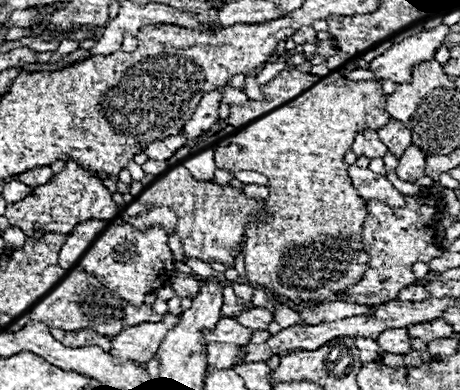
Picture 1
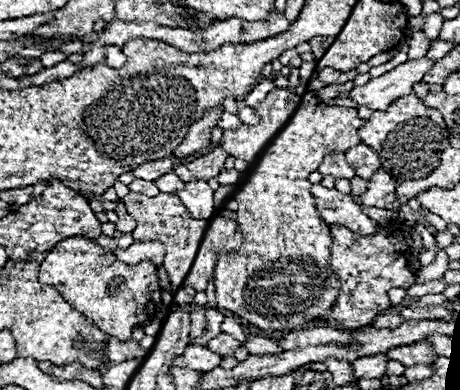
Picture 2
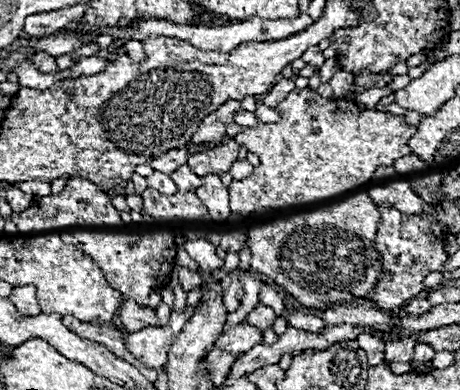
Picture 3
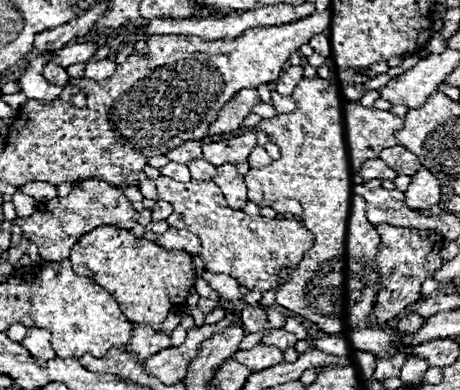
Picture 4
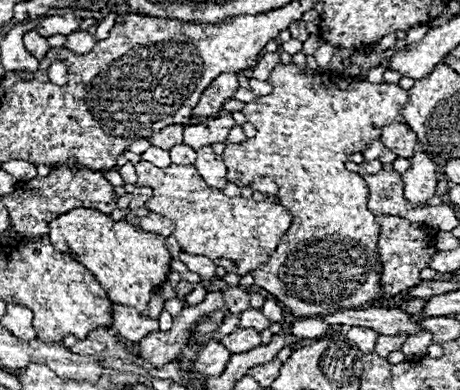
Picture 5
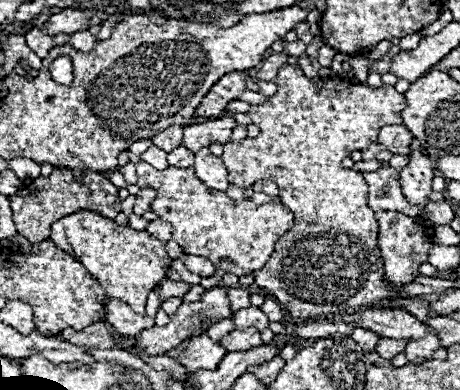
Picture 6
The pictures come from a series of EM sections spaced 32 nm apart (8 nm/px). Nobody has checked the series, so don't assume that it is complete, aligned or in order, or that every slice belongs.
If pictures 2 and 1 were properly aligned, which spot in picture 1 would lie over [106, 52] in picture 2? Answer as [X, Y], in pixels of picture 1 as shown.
[120, 36]

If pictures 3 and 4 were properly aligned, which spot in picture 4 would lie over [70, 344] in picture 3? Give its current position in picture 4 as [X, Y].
[86, 384]

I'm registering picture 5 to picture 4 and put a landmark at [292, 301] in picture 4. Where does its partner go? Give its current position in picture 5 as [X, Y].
[269, 281]

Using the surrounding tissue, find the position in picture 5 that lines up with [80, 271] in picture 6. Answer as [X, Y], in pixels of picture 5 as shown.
[79, 270]

